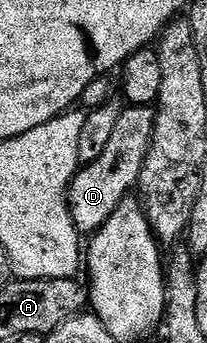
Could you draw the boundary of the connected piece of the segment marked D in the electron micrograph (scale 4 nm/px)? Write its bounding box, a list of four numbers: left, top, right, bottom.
[67,106,156,236]

